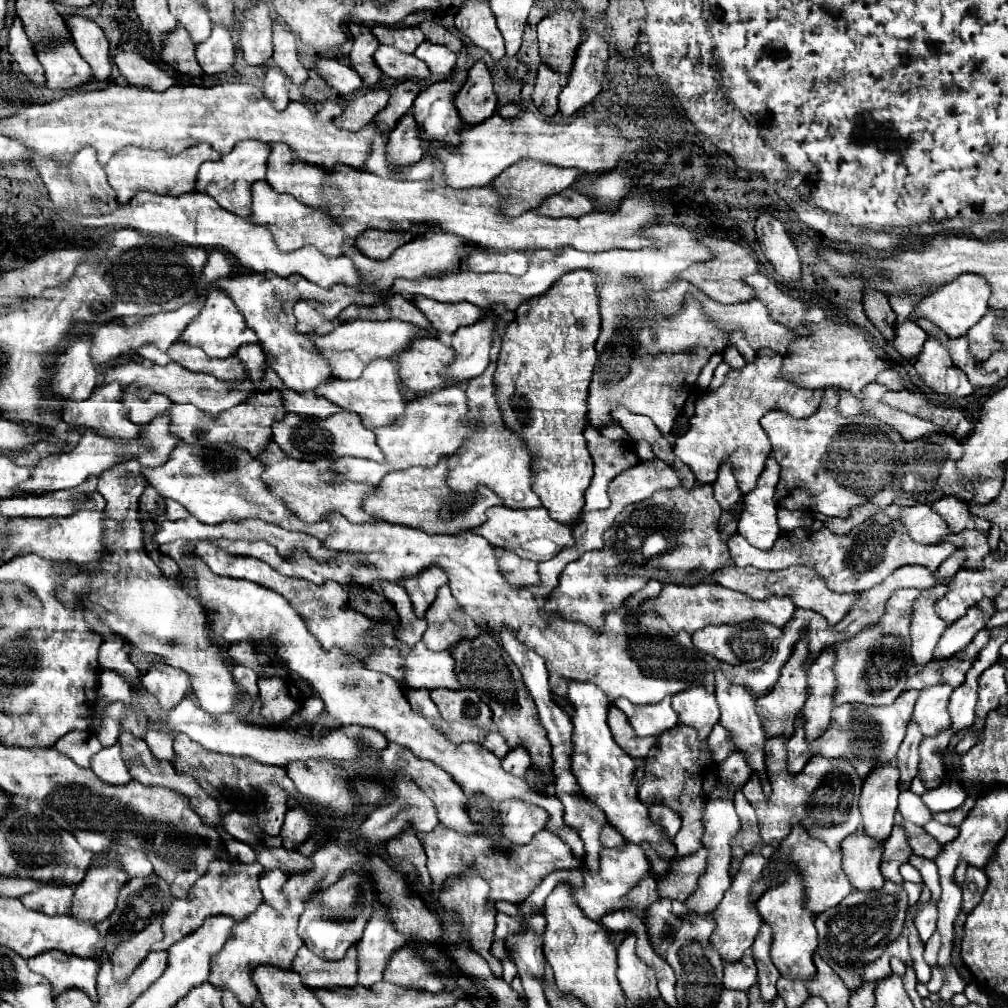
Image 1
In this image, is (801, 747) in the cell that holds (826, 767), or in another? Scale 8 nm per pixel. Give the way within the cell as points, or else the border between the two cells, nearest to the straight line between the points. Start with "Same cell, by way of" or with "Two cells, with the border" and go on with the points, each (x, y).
Two cells, with the border (788, 737), (787, 768), (789, 772), (798, 774), (814, 755), (821, 755), (848, 758), (862, 779)

